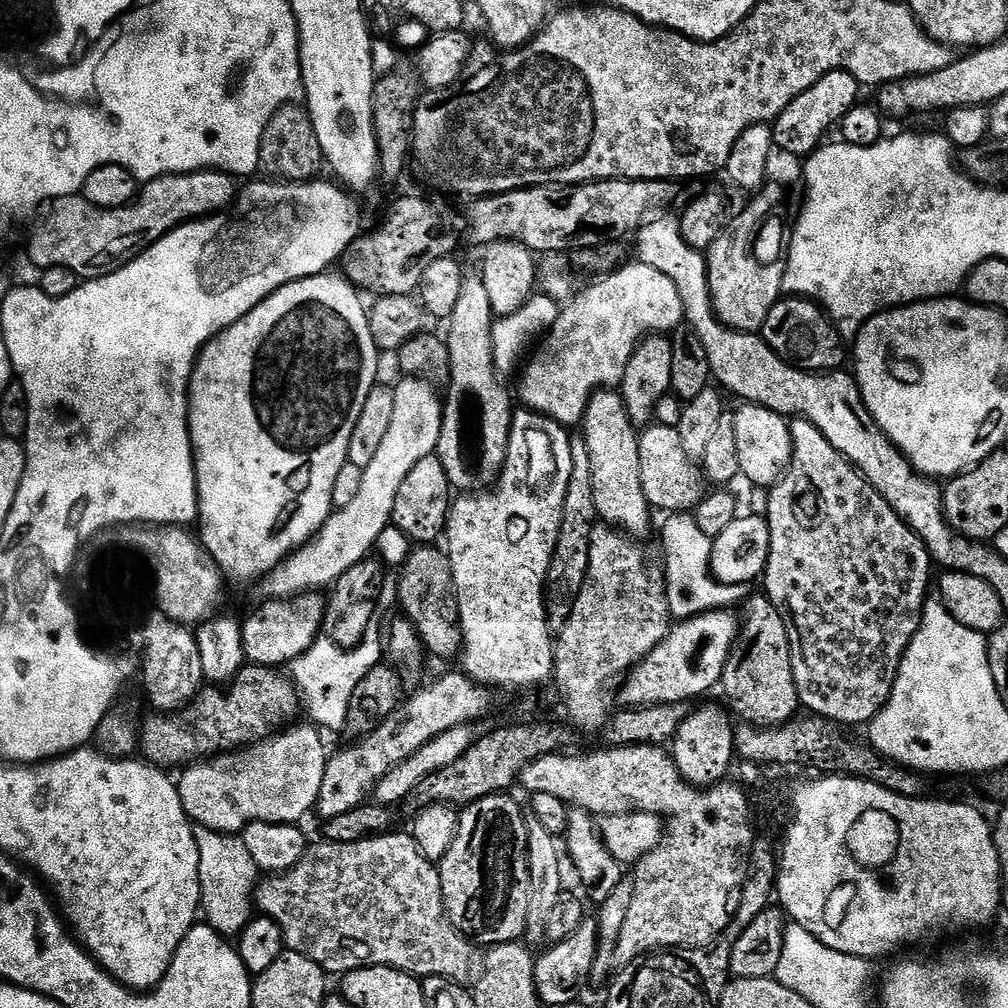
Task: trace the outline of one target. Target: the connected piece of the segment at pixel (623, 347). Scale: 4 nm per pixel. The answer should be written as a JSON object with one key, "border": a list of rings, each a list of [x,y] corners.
{"border":[[[628,262],[597,280],[600,281],[593,288],[586,289],[584,293],[581,291],[561,311],[554,326],[543,337],[539,345],[541,348],[533,354],[532,361],[523,365],[525,368],[524,377],[520,380],[519,403],[521,400],[525,409],[541,412],[565,426],[579,425],[583,421],[584,411],[594,393],[612,390],[619,385],[626,374],[626,362],[630,362],[630,354],[634,354],[644,337],[668,334],[684,324],[684,307],[682,298],[678,298],[678,289],[674,282],[670,282],[670,278],[666,278],[666,274],[654,270],[654,266]]]}

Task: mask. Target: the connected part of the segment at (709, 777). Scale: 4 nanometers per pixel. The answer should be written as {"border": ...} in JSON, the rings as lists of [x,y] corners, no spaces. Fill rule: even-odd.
{"border":[[[704,704],[697,712],[696,709],[689,711],[682,726],[678,726],[676,736],[670,741],[670,755],[675,760],[681,776],[689,784],[719,784],[727,777],[724,775],[731,770],[736,751],[734,720],[727,711],[725,712],[716,704]]]}

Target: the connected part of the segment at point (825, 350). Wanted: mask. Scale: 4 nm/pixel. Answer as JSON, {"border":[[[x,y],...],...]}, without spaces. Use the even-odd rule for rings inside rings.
{"border":[[[785,295],[777,300],[770,314],[766,314],[762,335],[770,350],[803,372],[831,372],[839,369],[843,365],[840,363],[846,360],[846,344],[841,340],[836,325],[815,300],[806,300],[802,296]]]}

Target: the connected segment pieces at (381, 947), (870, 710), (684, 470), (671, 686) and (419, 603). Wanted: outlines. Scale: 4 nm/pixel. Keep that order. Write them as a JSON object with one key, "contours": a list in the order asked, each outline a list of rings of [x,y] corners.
{"contours":[[[[396,830],[389,835],[375,836],[373,840],[363,840],[362,842],[350,842],[349,844],[319,843],[313,843],[308,851],[304,853],[302,859],[289,872],[276,874],[271,878],[265,879],[256,890],[254,897],[255,907],[263,915],[269,916],[274,922],[278,922],[278,926],[284,935],[287,951],[297,952],[314,962],[318,962],[318,966],[328,974],[333,974],[332,972],[343,974],[345,972],[353,972],[355,968],[367,968],[369,964],[384,964],[387,968],[397,968],[403,972],[409,972],[411,976],[417,978],[446,976],[449,980],[454,980],[456,983],[463,985],[467,985],[473,979],[473,941],[462,935],[450,922],[448,912],[444,908],[444,895],[442,894],[439,867],[420,853],[418,846],[412,841],[411,835],[404,833],[403,836],[399,830]]],[[[799,418],[789,423],[788,430],[792,439],[792,461],[790,466],[780,477],[777,484],[772,485],[768,496],[768,512],[766,519],[770,530],[770,550],[768,561],[764,567],[762,577],[763,591],[772,605],[778,610],[782,622],[786,622],[786,634],[790,638],[790,662],[794,666],[794,686],[798,686],[798,698],[801,705],[813,716],[824,716],[835,724],[849,726],[848,724],[861,724],[867,726],[886,706],[896,681],[896,671],[900,669],[902,658],[920,628],[920,618],[924,611],[928,596],[928,575],[934,569],[934,561],[928,555],[928,547],[921,542],[920,537],[901,520],[900,516],[870,486],[865,476],[860,475],[852,463],[842,455],[809,420]]],[[[653,422],[639,433],[638,442],[638,470],[642,476],[642,490],[646,494],[649,504],[653,509],[664,511],[664,514],[691,513],[696,503],[706,494],[706,481],[703,471],[682,450],[678,430]]],[[[708,611],[699,616],[681,619],[675,626],[669,627],[666,639],[658,642],[658,646],[654,646],[654,650],[650,650],[650,654],[646,654],[646,658],[627,673],[626,679],[619,685],[621,705],[648,708],[651,704],[682,704],[692,702],[695,696],[706,695],[712,687],[715,689],[722,678],[726,658],[742,627],[741,621],[738,616],[736,620],[733,612],[735,611]]],[[[436,546],[411,549],[399,569],[401,590],[399,611],[412,623],[420,643],[440,660],[452,660],[464,651],[464,632],[460,629],[460,607],[454,590],[454,574],[450,570],[447,551]]]]}

